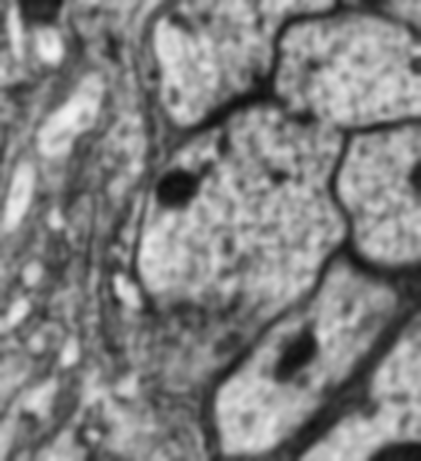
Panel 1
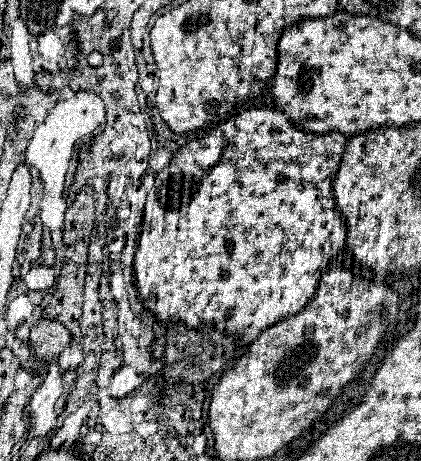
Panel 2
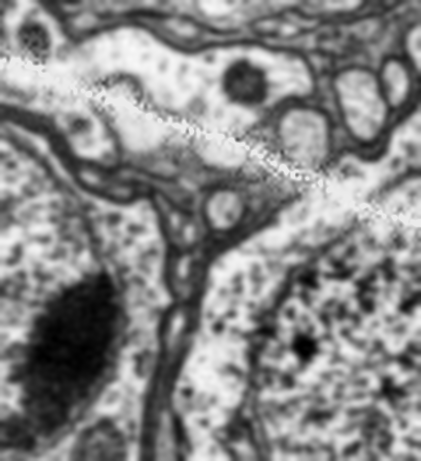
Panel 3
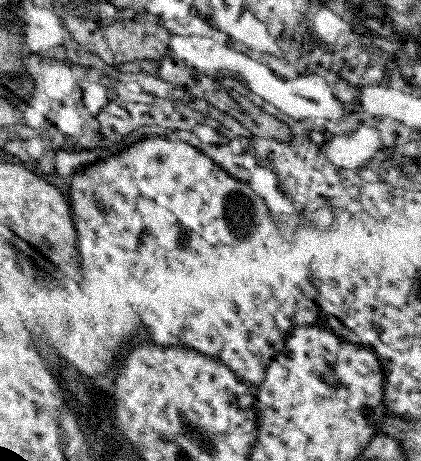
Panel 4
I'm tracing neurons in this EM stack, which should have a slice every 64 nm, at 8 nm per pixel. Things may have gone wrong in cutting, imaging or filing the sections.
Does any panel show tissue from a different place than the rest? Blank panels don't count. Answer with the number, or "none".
3

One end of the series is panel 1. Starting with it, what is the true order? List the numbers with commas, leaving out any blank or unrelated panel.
1, 2, 4

